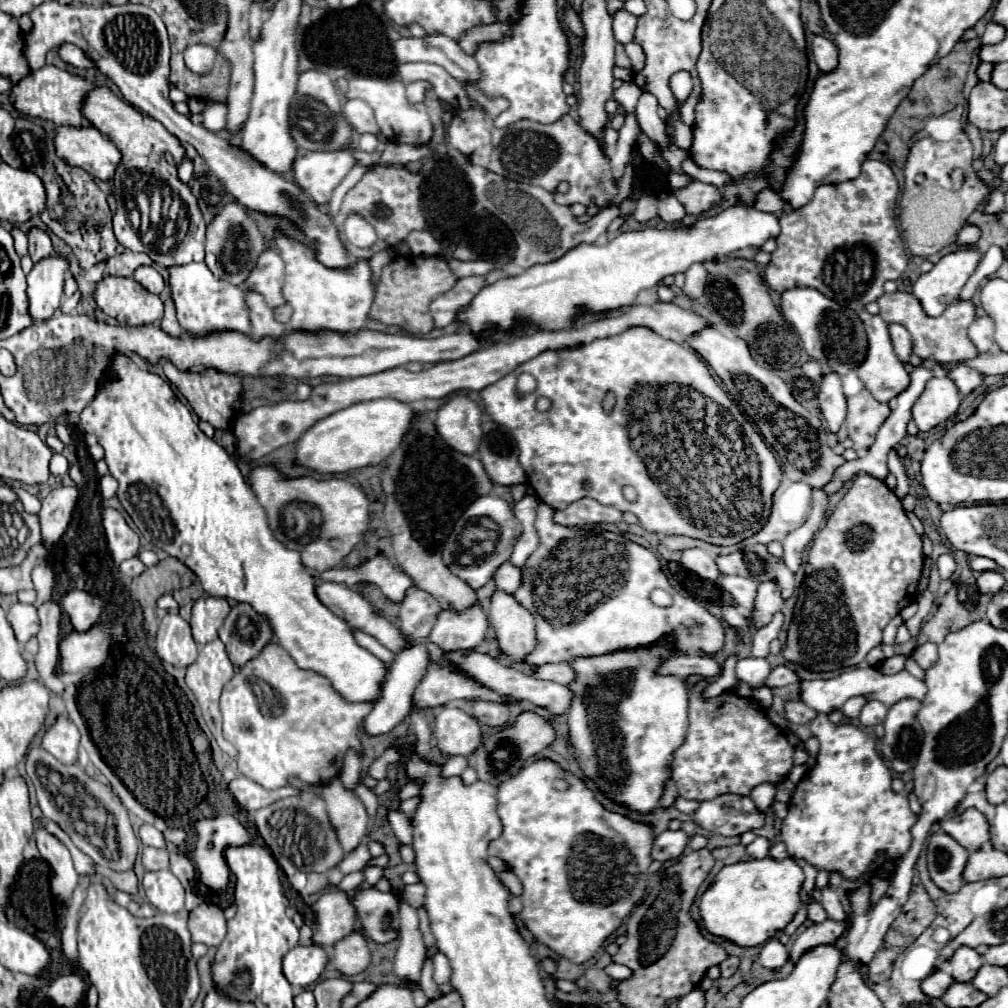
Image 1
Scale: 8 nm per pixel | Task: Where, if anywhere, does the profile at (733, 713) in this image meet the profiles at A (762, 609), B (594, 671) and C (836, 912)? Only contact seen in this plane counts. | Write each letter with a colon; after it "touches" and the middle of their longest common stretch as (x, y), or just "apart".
A: apart
B: touches (686, 733)
C: apart

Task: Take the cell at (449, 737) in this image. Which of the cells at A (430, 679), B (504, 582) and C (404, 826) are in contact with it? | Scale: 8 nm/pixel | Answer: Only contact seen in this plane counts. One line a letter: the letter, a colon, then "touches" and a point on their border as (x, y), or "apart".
A: touches (446, 705)
B: apart
C: apart

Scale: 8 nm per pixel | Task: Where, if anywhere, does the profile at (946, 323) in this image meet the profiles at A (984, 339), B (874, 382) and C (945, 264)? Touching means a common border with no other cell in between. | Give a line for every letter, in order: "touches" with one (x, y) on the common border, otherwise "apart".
A: touches (970, 337)
B: touches (883, 319)
C: touches (923, 307)

